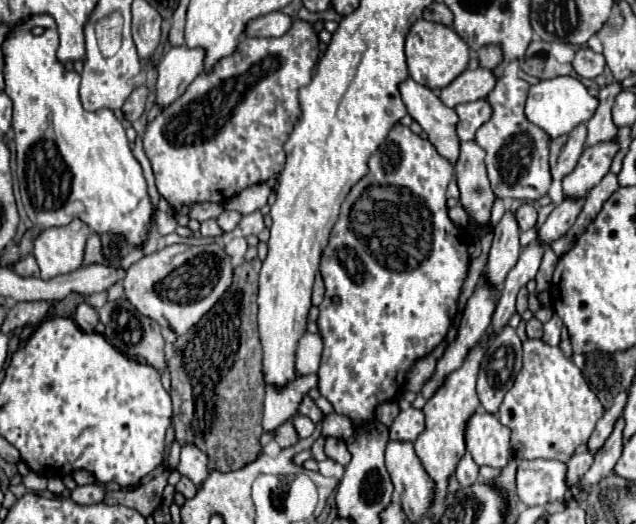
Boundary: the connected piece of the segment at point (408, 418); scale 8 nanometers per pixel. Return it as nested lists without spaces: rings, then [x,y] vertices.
[[[409,407],[395,417],[395,421],[389,427],[389,435],[391,439],[397,441],[415,441],[417,435],[423,431],[423,427],[425,427],[423,411]]]

